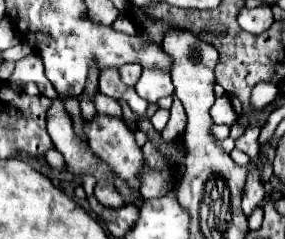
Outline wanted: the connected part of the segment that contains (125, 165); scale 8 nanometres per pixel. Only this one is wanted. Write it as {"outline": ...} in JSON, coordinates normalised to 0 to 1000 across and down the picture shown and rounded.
{"outline":[[[337,473],[330,498],[295,506],[295,565],[323,632],[337,632],[337,649],[407,715],[407,732],[435,732],[435,749],[477,782],[498,699],[498,632],[442,515],[414,490]]]}

